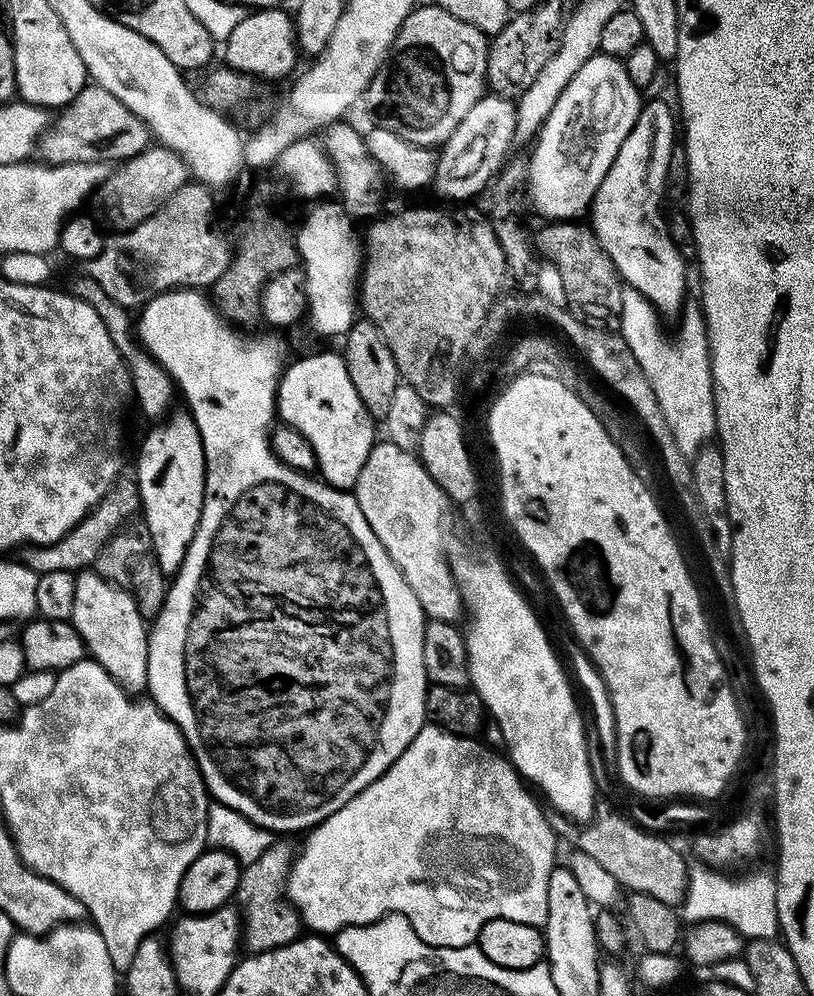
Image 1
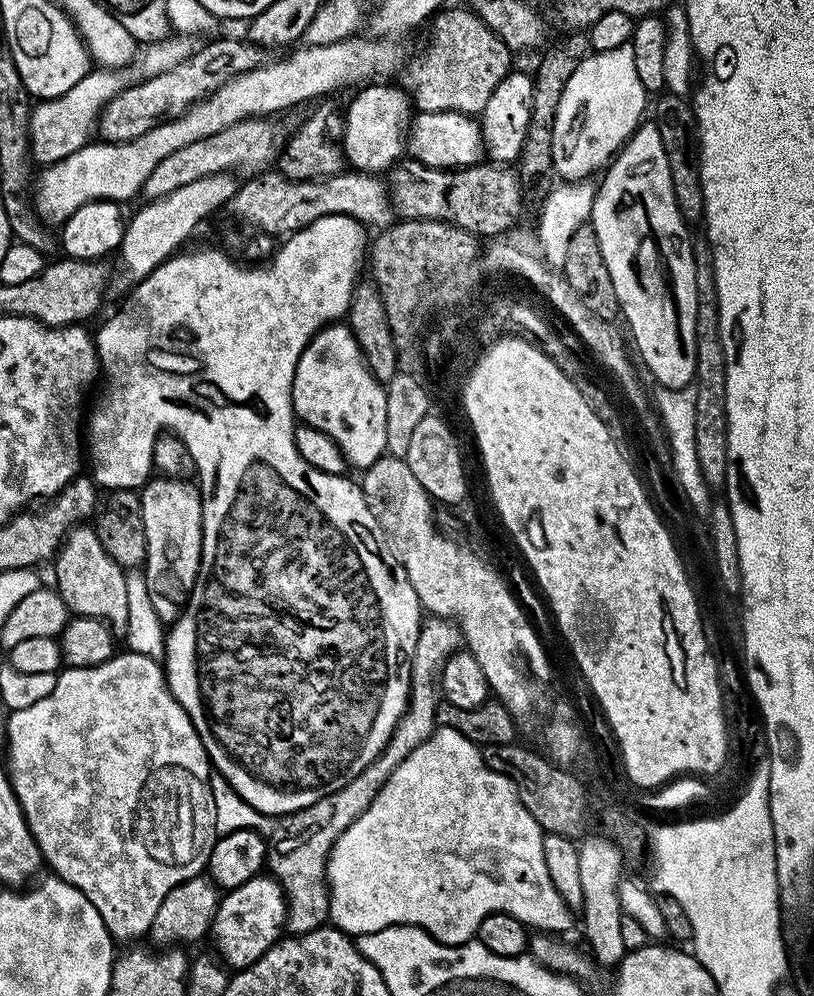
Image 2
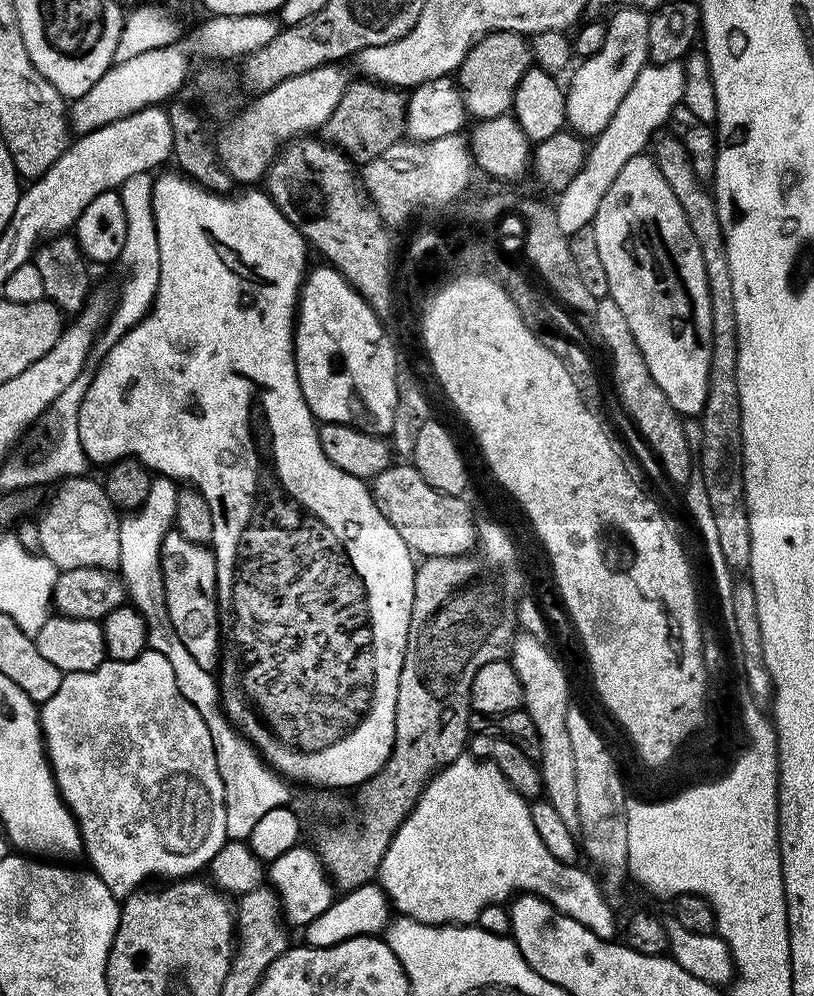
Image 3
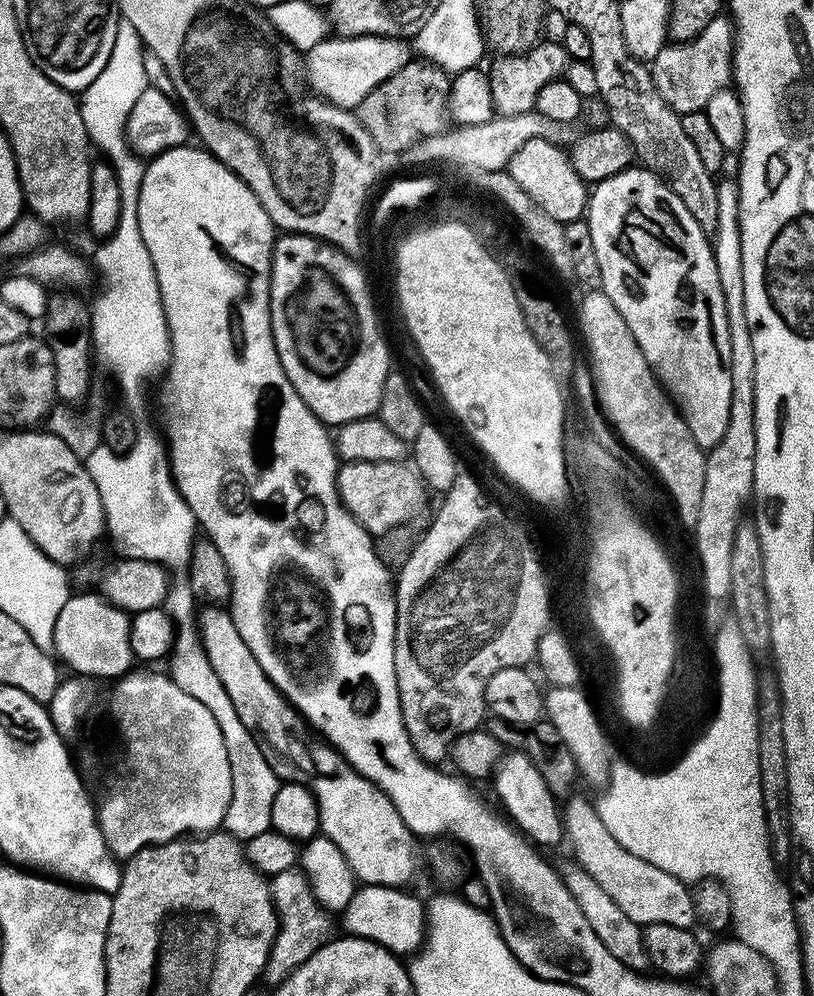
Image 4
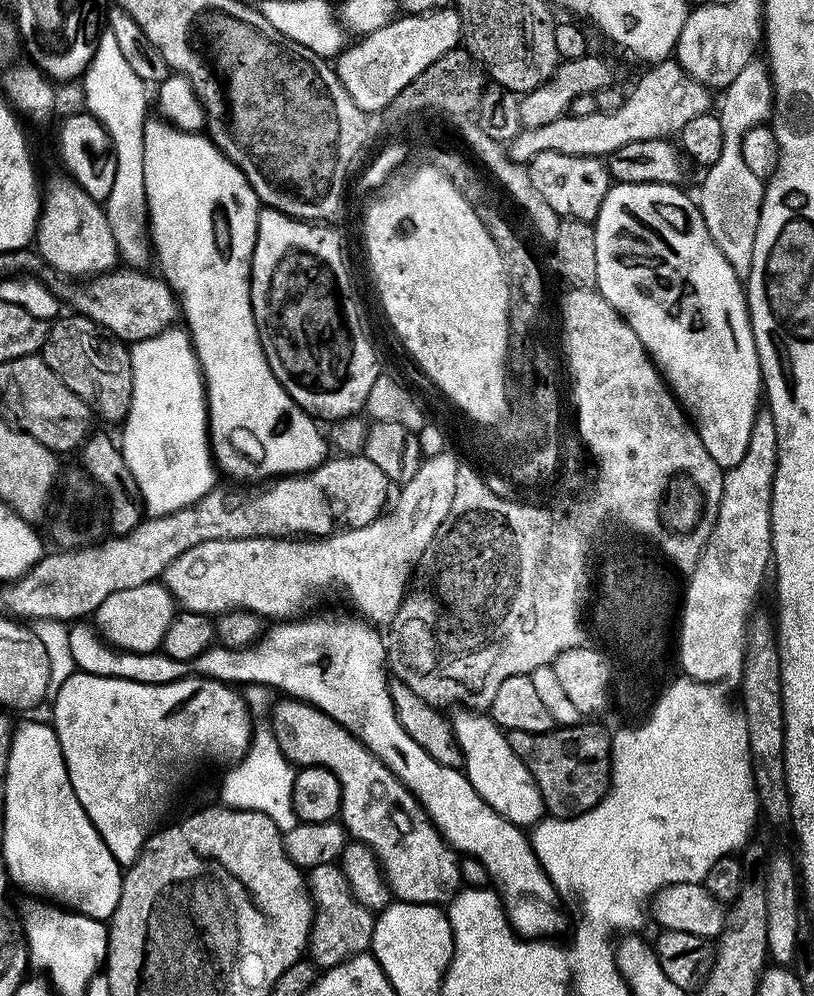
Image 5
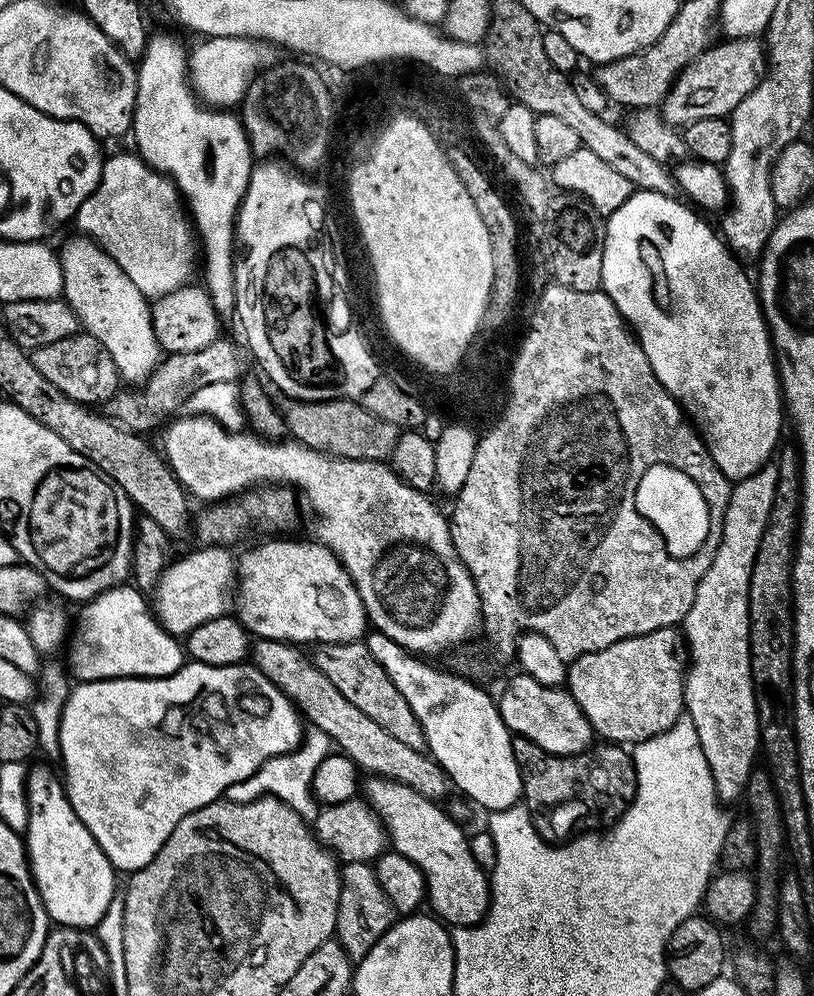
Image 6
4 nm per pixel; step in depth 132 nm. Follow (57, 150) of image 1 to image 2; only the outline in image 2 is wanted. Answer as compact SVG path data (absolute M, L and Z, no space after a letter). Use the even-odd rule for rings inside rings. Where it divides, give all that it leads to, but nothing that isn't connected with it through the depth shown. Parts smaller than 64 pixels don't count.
M216 40L205 48L197 47L187 60L169 72L143 79L142 84L133 83L118 93L99 117L99 139L110 144L121 144L138 138L146 134L146 130L184 115L193 104L199 104L209 93L218 91L238 74L261 67L266 60L265 53L257 45L241 40Z

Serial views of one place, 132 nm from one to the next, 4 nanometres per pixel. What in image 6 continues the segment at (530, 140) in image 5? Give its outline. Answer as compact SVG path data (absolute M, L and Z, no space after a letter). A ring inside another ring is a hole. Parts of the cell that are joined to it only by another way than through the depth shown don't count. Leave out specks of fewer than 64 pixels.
M756 38L728 40L723 43L709 47L699 59L682 69L662 105L665 123L687 126L698 122L698 118L731 117L738 102L742 102L760 85L760 79L766 71L765 45Z

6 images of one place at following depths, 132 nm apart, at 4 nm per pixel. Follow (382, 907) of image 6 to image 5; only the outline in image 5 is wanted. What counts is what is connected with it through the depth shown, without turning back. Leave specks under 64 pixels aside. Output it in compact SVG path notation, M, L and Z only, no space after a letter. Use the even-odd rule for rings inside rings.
M339 863L323 864L307 869L306 879L308 893L312 895L312 929L308 935L307 955L317 969L333 968L358 954L368 952L372 947L372 935L376 925L376 916L350 890L350 882L346 880L346 874L340 869Z

